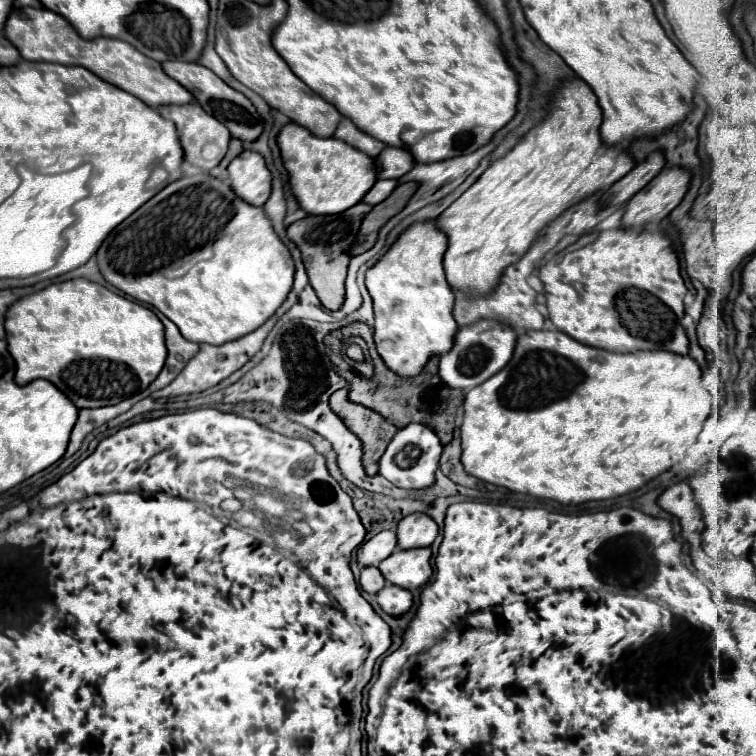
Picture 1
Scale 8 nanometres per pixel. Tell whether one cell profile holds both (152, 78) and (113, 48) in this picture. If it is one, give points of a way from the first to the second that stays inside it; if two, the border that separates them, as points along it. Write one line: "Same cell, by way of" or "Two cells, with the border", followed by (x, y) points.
Same cell, by way of (131, 65)

